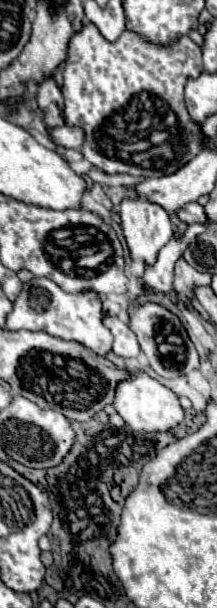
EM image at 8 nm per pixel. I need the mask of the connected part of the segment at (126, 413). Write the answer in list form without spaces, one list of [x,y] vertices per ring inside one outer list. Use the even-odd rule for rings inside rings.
[[[144,371],[130,373],[130,379],[124,379],[122,383],[118,383],[116,395],[114,395],[114,409],[132,431],[148,431],[148,433],[168,431],[176,427],[184,417],[178,397],[168,387],[164,387],[162,383],[146,375]]]

